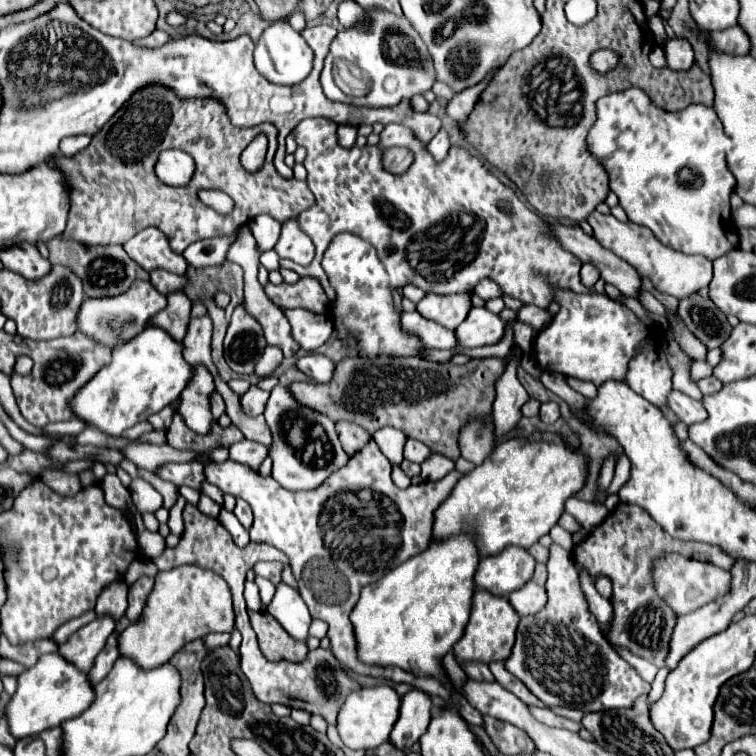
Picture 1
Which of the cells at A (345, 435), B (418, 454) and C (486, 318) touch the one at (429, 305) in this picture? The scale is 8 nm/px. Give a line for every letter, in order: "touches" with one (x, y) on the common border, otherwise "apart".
A: apart
B: apart
C: touches (463, 319)

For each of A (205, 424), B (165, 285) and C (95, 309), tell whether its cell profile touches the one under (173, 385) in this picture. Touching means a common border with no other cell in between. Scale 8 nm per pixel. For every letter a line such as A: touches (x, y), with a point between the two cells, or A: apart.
A: touches (189, 383)
B: apart
C: touches (131, 339)

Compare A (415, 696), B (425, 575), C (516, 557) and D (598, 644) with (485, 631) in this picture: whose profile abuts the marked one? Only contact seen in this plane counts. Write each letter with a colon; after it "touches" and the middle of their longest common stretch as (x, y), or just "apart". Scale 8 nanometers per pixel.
A: apart
B: touches (467, 621)
C: touches (492, 593)
D: touches (514, 639)

